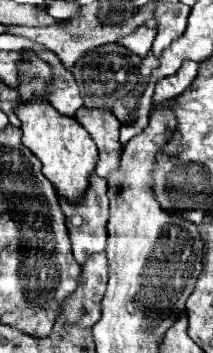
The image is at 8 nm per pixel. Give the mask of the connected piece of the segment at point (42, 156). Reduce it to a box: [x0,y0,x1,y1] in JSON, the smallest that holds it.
[17,98,97,200]

